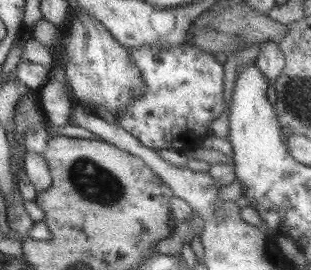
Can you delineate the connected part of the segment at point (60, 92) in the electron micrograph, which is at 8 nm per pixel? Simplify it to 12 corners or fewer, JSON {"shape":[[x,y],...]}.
{"shape":[[52,75],[37,91],[45,121],[69,123],[74,106],[67,88]]}

